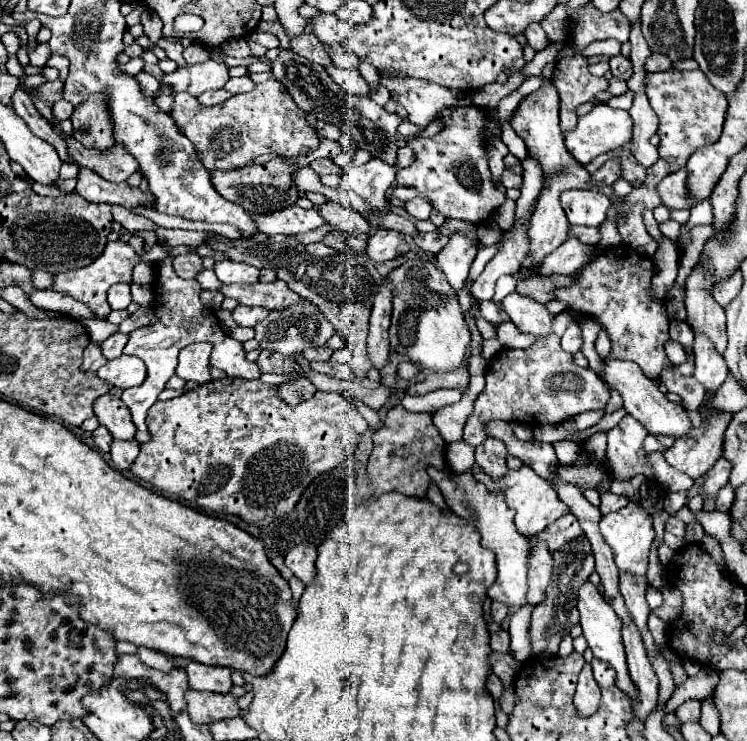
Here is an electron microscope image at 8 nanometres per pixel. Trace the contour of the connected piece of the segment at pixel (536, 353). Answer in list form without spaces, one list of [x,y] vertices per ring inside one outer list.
[[[549,333],[547,337],[539,337],[531,347],[527,349],[501,349],[493,363],[489,365],[489,371],[485,375],[485,389],[479,393],[475,401],[475,411],[465,423],[465,435],[463,439],[477,447],[481,445],[487,435],[483,431],[483,423],[489,419],[503,419],[509,423],[533,423],[533,425],[545,425],[545,423],[563,423],[571,417],[575,417],[581,411],[595,411],[605,409],[609,401],[609,387],[599,379],[597,373],[591,369],[581,369],[573,363],[573,355],[561,349],[559,337],[555,333]]]

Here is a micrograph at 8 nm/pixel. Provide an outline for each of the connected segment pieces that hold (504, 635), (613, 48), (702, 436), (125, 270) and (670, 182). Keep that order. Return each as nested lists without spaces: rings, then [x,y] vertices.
[[[499,629],[495,633],[491,633],[491,649],[493,651],[501,651],[501,653],[507,653],[509,651],[509,631],[505,629]]]
[[[607,39],[607,41],[595,41],[591,43],[583,55],[591,57],[591,55],[607,55],[607,57],[613,57],[621,53],[621,43],[615,41],[615,39]]]
[[[719,413],[719,417],[711,417],[707,425],[695,427],[691,437],[675,441],[673,447],[665,451],[667,463],[693,479],[707,473],[723,455],[723,429],[727,429],[731,417],[731,413]]]
[[[109,241],[105,251],[103,251],[103,255],[99,259],[95,259],[91,265],[75,269],[75,271],[67,271],[67,273],[55,275],[53,289],[69,293],[71,297],[75,297],[77,301],[85,303],[99,317],[105,319],[109,315],[109,311],[111,311],[111,307],[107,305],[107,289],[111,285],[119,283],[119,279],[123,279],[125,283],[131,283],[131,273],[133,273],[133,267],[137,265],[137,261],[139,261],[139,255],[135,253],[135,249],[129,243],[125,243],[125,241]]]
[[[679,169],[675,173],[669,173],[657,185],[657,193],[667,209],[685,209],[687,205],[691,205],[691,201],[687,199],[685,181],[687,181],[687,171]]]

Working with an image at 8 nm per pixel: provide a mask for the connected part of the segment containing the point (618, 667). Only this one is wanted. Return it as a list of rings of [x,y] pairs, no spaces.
[[[585,581],[583,587],[579,587],[577,609],[581,613],[583,635],[589,641],[589,647],[591,647],[593,655],[597,659],[601,659],[601,661],[607,661],[617,671],[617,685],[619,685],[619,689],[625,691],[635,701],[635,687],[633,687],[633,683],[629,679],[629,671],[627,671],[627,663],[625,663],[625,651],[623,651],[623,643],[621,643],[621,621],[619,621],[619,617],[615,615],[611,605],[603,599],[603,595],[597,591],[597,587],[591,585],[589,581]]]

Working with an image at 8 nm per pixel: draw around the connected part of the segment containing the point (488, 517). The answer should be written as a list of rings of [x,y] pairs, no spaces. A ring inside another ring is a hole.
[[[447,467],[447,473],[443,473],[443,469],[427,469],[427,473],[431,473],[431,479],[437,483],[437,487],[441,489],[447,507],[457,513],[459,517],[471,517],[465,509],[465,505],[469,505],[475,515],[475,525],[481,533],[481,545],[485,549],[493,549],[493,553],[497,555],[497,581],[489,587],[487,595],[495,601],[501,601],[505,605],[509,605],[511,609],[519,609],[523,605],[527,605],[527,563],[529,563],[529,543],[527,539],[515,529],[513,523],[513,515],[515,511],[511,511],[501,493],[493,493],[487,491],[487,487],[479,481],[475,481],[473,471],[465,471],[465,473],[455,473],[453,469]]]

